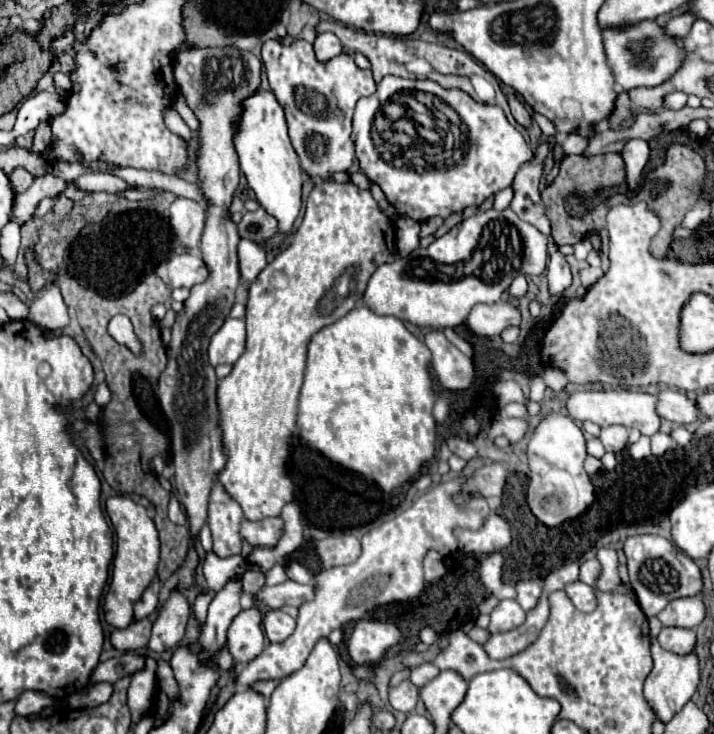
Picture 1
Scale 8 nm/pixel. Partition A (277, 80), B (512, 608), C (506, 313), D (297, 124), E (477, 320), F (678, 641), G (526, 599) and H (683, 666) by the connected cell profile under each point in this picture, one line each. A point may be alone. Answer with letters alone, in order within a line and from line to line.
A D
B
C E
F
G
H

